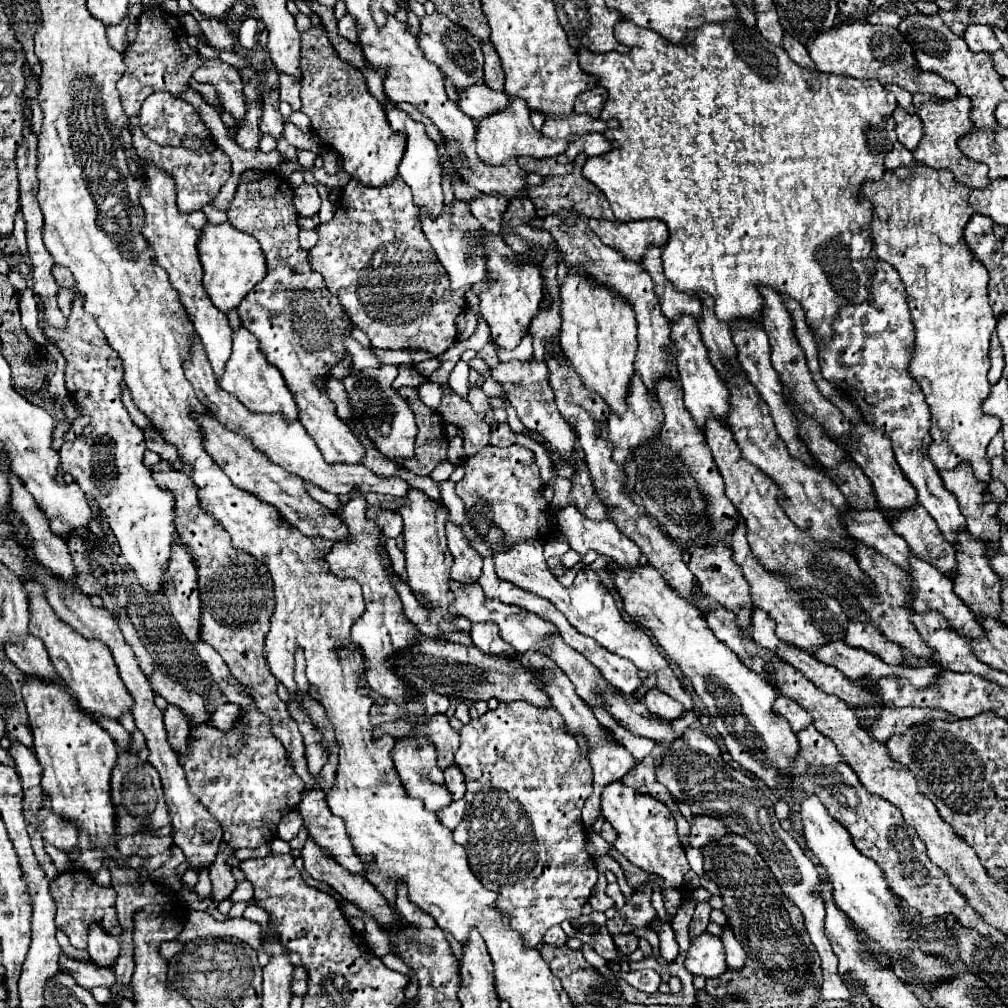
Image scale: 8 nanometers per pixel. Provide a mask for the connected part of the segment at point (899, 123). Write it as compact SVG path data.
M900 107L894 111L894 119L896 119L896 135L898 135L898 141L906 149L914 151L916 145L920 143L920 139L922 139L922 121L916 115L910 115L910 113L906 113Z

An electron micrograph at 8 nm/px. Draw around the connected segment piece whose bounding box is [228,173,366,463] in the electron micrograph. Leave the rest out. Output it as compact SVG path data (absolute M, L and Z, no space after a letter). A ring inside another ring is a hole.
M264 173L256 181L240 181L238 191L228 209L228 221L236 229L250 233L258 239L266 257L268 271L266 271L266 277L244 297L244 303L240 303L238 317L242 319L242 325L260 341L260 349L266 355L266 359L282 371L290 391L296 397L300 423L306 427L308 435L316 441L324 459L328 463L362 463L366 457L366 449L362 447L360 439L352 433L352 429L338 419L336 407L332 399L326 395L326 381L332 375L332 367L338 365L342 357L348 355L346 347L342 345L340 327L342 329L346 327L346 333L348 331L352 333L354 325L350 323L348 315L344 315L344 307L340 307L340 299L328 295L328 289L324 287L324 281L320 279L320 275L316 275L312 267L308 267L308 251L304 251L298 245L300 229L296 225L296 219L298 215L292 207L292 187L286 177L280 177L276 173Z

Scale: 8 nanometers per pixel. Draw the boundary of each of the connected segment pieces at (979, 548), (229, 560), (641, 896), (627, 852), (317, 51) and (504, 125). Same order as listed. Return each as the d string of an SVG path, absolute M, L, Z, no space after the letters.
M960 535L960 547L956 551L958 551L956 553L956 571L960 571L960 575L956 575L956 579L952 579L956 595L960 595L960 599L964 599L964 603L968 603L972 613L998 619L1000 609L1002 609L1000 579L988 563L984 543L980 543L980 539L972 539L972 535Z
M160 460L151 468L152 477L160 489L169 490L176 497L176 531L180 541L188 547L192 561L198 569L198 587L202 601L200 615L200 639L210 643L224 659L230 675L242 683L244 691L252 695L256 709L268 715L272 723L272 735L276 735L288 753L288 763L296 775L306 783L306 787L318 787L316 779L306 769L304 741L302 735L290 717L286 703L276 695L276 679L268 669L264 653L264 639L270 631L270 615L276 607L272 579L268 567L258 559L252 559L246 551L234 551L228 535L220 525L204 515L198 501L198 491L192 479L183 471L173 468L167 461Z
M644 885L642 891L636 891L630 899L630 903L626 903L620 911L616 911L616 915L612 919L608 919L608 929L612 935L616 933L632 933L632 929L640 929L640 927L650 927L650 921L656 917L656 911L650 903L652 897L652 889L648 885Z
M616 781L608 785L602 793L602 815L606 821L610 821L618 835L614 843L618 853L622 853L632 865L640 867L642 871L654 873L662 879L660 891L664 897L664 907L666 913L674 917L684 899L684 875L690 871L690 865L686 861L684 847L680 845L676 835L676 819L672 817L668 807L650 795L638 795L632 787Z
M322 25L302 33L302 113L312 121L314 133L342 159L342 167L362 185L380 187L390 183L404 155L404 131L394 133L384 115L384 107L368 93L358 69L338 59Z
M510 99L508 107L504 111L496 111L492 115L486 115L480 119L476 127L476 153L484 163L494 163L502 165L510 157L534 157L534 159L544 159L544 157L556 157L564 153L568 147L568 141L554 141L544 137L540 131L536 131L530 123L530 109L522 99Z

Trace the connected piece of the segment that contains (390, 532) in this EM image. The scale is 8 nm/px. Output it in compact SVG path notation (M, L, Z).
M378 511L378 513L368 513L376 523L380 523L380 531L384 531L384 537L396 539L402 533L402 519L396 515L396 511Z

